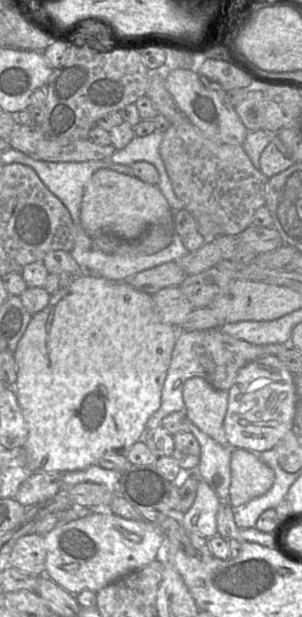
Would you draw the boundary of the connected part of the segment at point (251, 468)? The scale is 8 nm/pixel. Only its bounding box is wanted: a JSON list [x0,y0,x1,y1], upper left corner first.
[230,448,275,510]

